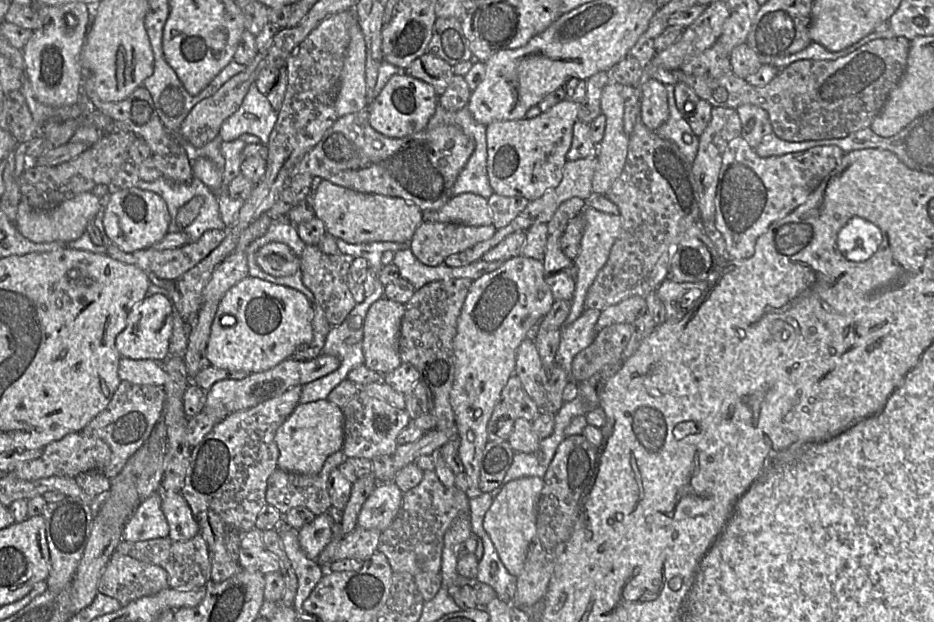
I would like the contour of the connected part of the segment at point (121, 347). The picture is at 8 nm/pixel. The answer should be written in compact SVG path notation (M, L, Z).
M160 293L147 295L136 304L127 317L125 329L115 339L115 346L121 357L134 360L165 361L169 357L173 311L172 301Z

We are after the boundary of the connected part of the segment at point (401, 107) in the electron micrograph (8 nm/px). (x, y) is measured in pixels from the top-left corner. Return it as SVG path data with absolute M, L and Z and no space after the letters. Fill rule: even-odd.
M403 72L392 76L378 97L369 104L370 124L389 138L403 138L426 129L438 106L433 86Z

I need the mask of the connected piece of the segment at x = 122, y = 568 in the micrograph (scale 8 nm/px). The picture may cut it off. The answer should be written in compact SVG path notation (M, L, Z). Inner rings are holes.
M114 551L98 582L98 592L119 601L122 606L144 596L150 596L170 587L166 571L156 565L149 564Z

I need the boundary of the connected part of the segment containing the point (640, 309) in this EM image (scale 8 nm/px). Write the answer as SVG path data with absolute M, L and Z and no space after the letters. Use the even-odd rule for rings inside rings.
M632 296L618 304L601 310L595 325L595 332L615 323L630 323L648 312L644 297Z

